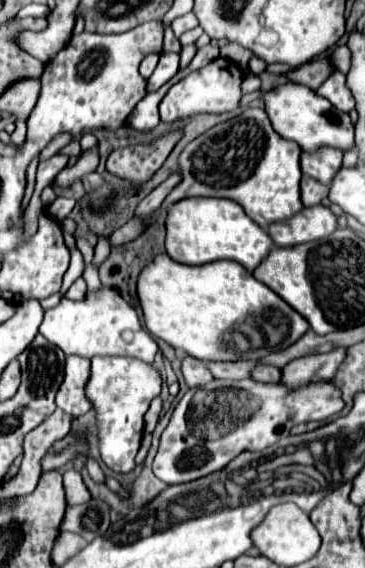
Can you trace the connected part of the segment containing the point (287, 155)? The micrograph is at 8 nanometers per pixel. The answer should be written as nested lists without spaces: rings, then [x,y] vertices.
[[[247,108],[185,146],[179,156],[181,184],[165,198],[161,210],[189,196],[219,196],[235,200],[253,222],[267,228],[273,222],[295,216],[303,208],[299,196],[299,156],[299,144],[277,136],[263,108]]]

